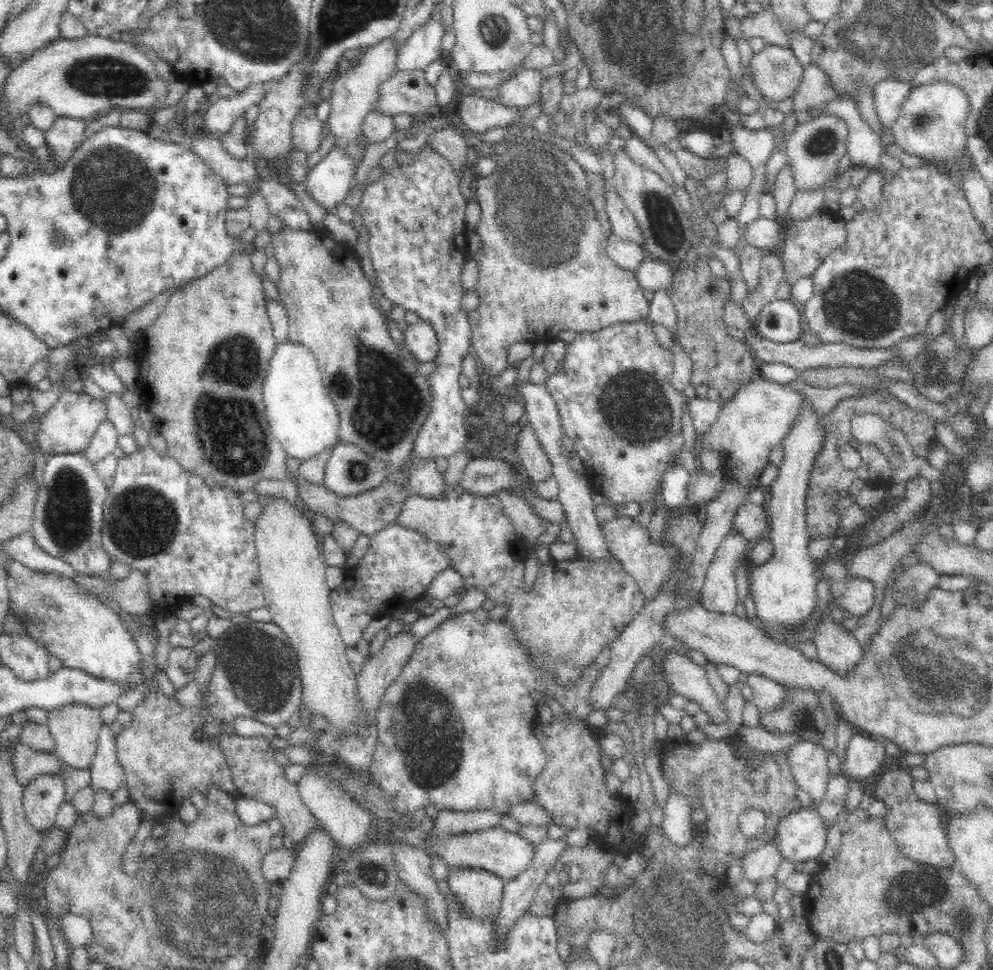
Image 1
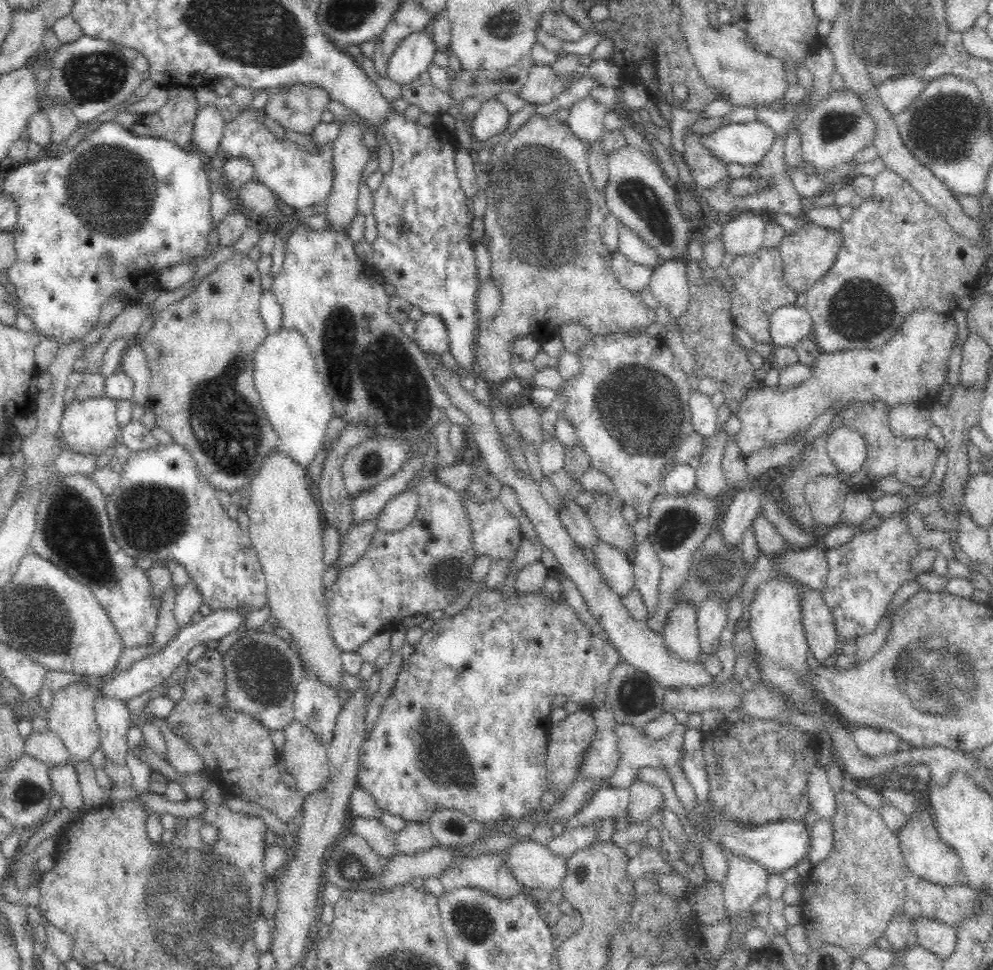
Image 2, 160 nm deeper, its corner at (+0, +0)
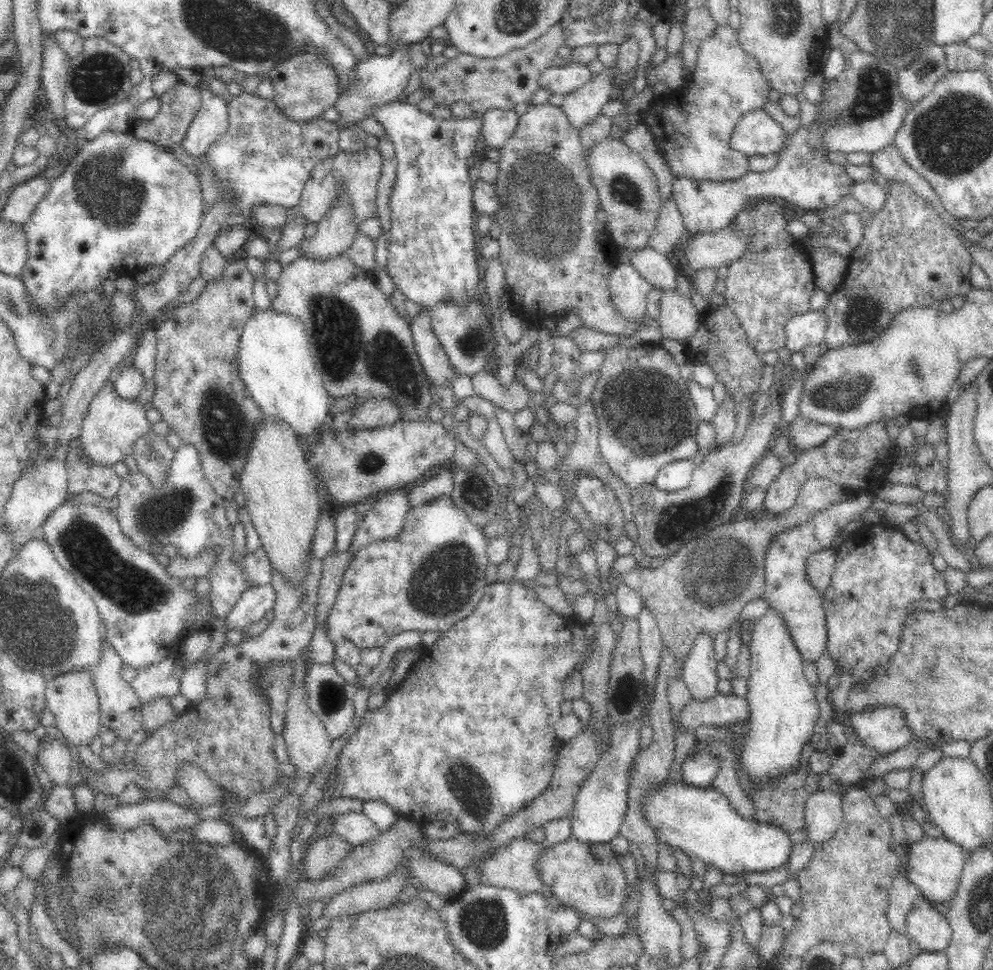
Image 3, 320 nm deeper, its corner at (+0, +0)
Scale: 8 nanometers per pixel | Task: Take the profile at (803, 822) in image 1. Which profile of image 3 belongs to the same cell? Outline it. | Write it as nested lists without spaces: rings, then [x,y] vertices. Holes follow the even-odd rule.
[[[677,778],[660,780],[646,788],[640,798],[640,811],[659,842],[684,852],[690,860],[696,858],[704,862],[707,868],[720,870],[724,875],[742,876],[782,868],[793,847],[784,830],[743,820],[720,791],[686,785]]]

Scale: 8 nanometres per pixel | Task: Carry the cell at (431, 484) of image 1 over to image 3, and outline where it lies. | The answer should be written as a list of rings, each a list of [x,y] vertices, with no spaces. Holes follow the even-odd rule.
[[[443,497],[438,500],[428,501],[418,508],[411,508],[406,515],[402,530],[393,539],[373,542],[360,550],[357,550],[349,562],[349,567],[345,570],[342,584],[340,585],[334,606],[330,611],[327,620],[327,636],[335,645],[338,642],[350,641],[358,645],[361,650],[369,648],[378,648],[382,650],[388,641],[402,632],[412,632],[415,630],[419,634],[422,632],[446,632],[449,628],[455,626],[458,621],[467,619],[474,609],[478,606],[480,599],[486,592],[486,567],[490,564],[487,553],[487,537],[484,531],[470,523],[468,515],[461,508],[456,507],[450,500],[450,497]]]

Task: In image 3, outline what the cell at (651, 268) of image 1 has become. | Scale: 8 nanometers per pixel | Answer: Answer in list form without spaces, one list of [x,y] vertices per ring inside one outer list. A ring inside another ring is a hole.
[[[663,292],[658,322],[663,338],[690,344],[702,324],[702,315],[692,301],[679,292]]]

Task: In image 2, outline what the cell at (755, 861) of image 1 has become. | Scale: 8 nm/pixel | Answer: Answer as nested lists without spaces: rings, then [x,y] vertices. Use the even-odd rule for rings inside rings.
[[[726,853],[726,858],[728,859],[729,871],[728,878],[723,882],[723,894],[724,895],[724,916],[718,920],[717,923],[722,924],[726,920],[736,921],[736,917],[739,916],[740,919],[746,912],[751,911],[751,906],[756,902],[759,896],[762,896],[766,892],[766,882],[768,882],[768,871],[758,865],[758,863],[746,859],[744,857],[736,857],[732,853]]]

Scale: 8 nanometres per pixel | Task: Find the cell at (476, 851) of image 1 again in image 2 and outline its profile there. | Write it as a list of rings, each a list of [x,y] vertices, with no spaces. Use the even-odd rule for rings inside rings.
[[[536,841],[516,843],[515,846],[505,849],[505,861],[512,869],[516,880],[526,887],[541,888],[548,893],[558,890],[569,871],[567,858],[554,854],[547,846]]]

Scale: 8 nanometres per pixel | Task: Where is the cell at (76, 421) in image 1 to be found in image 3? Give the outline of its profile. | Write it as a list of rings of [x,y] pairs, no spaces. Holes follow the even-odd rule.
[[[106,381],[96,396],[90,401],[88,412],[85,414],[79,439],[87,456],[100,464],[122,462],[133,456],[133,448],[137,440],[152,431],[152,423],[146,419],[146,407],[136,399],[122,398],[114,388],[112,381]]]

